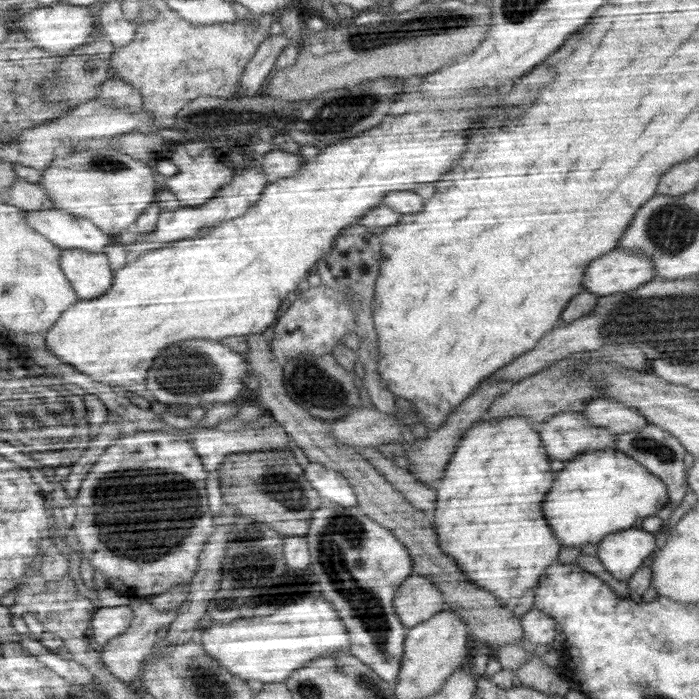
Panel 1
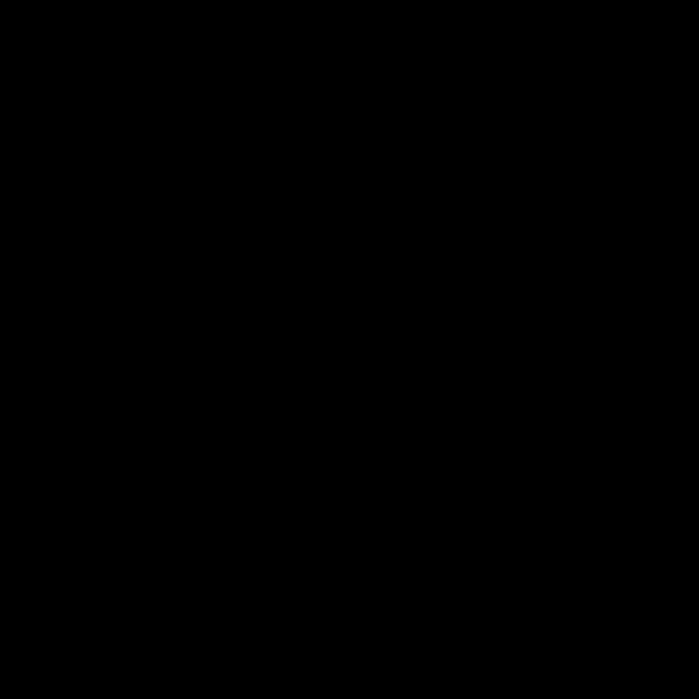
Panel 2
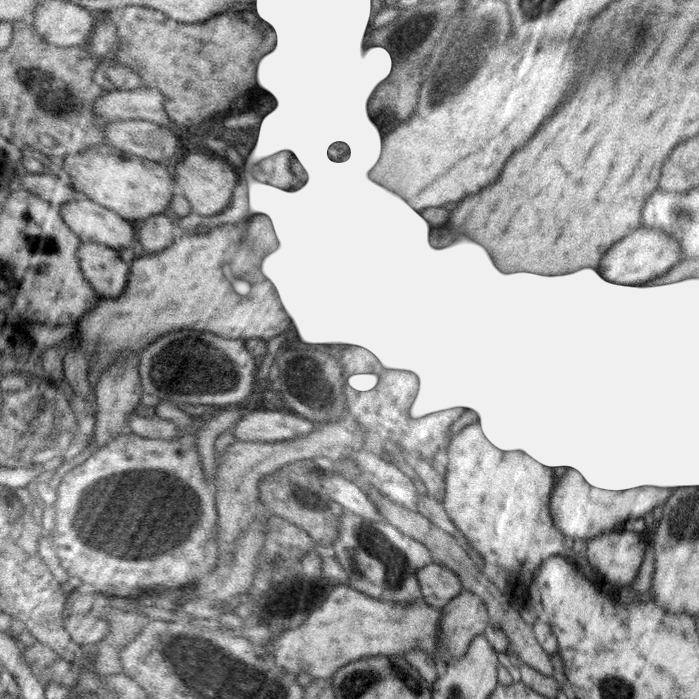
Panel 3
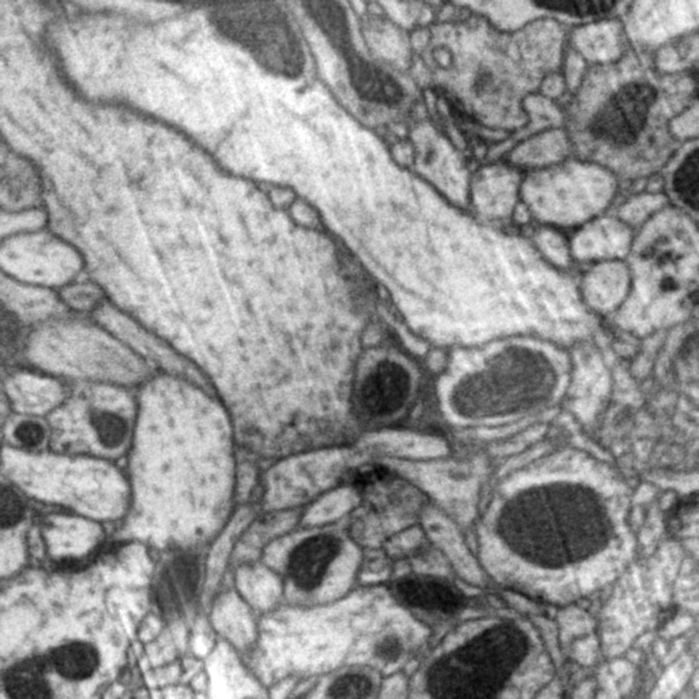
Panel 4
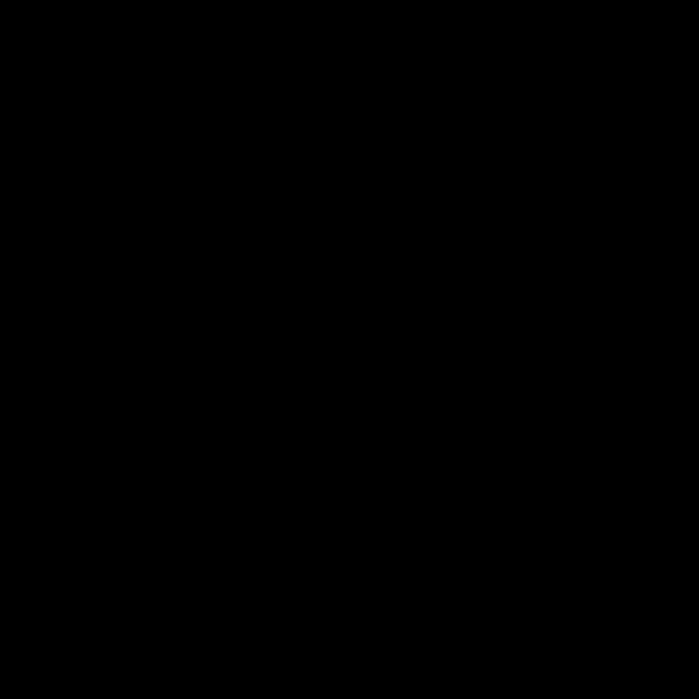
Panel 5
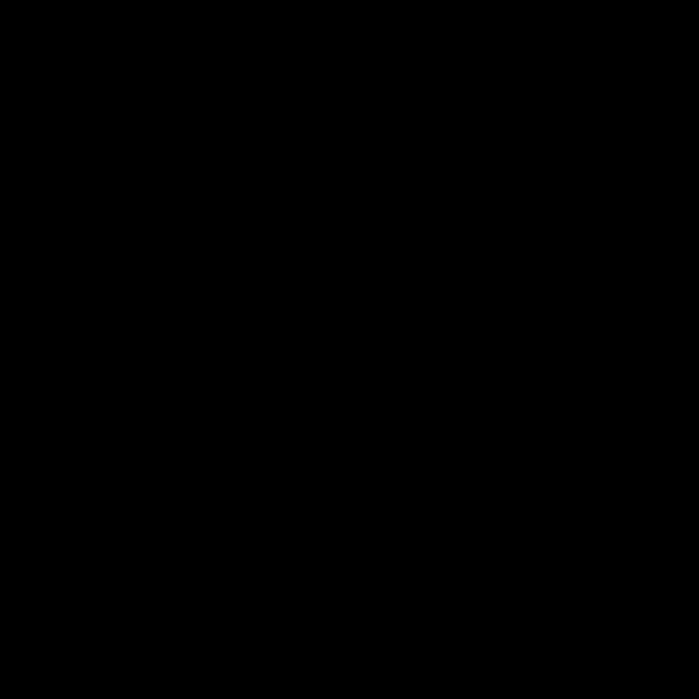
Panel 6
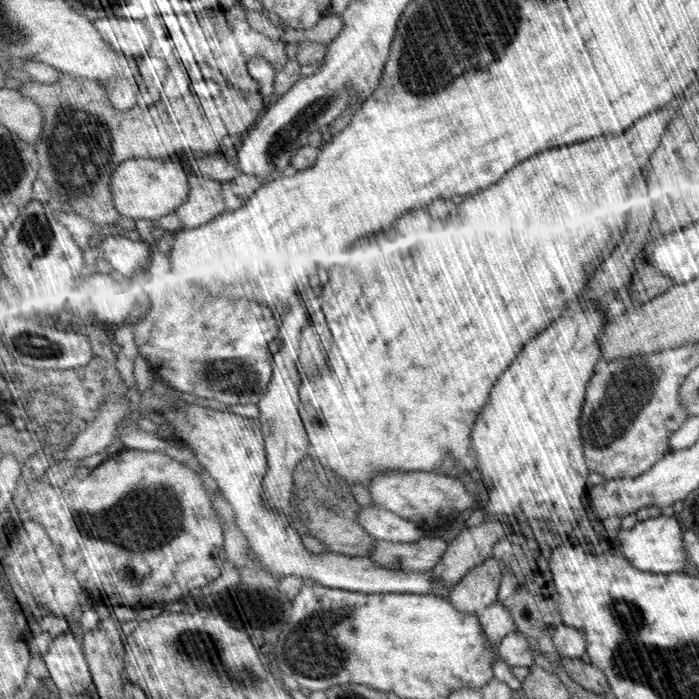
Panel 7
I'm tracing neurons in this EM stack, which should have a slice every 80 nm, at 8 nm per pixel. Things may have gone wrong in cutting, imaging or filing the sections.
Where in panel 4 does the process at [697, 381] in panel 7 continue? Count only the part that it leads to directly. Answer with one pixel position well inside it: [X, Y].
[33, 393]

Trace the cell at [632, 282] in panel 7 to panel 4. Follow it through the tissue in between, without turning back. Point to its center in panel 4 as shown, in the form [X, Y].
[83, 297]

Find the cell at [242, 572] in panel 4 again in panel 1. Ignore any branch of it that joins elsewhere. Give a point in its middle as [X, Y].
[416, 601]

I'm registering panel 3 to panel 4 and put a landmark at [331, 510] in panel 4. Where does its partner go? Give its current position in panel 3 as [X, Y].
[362, 509]

